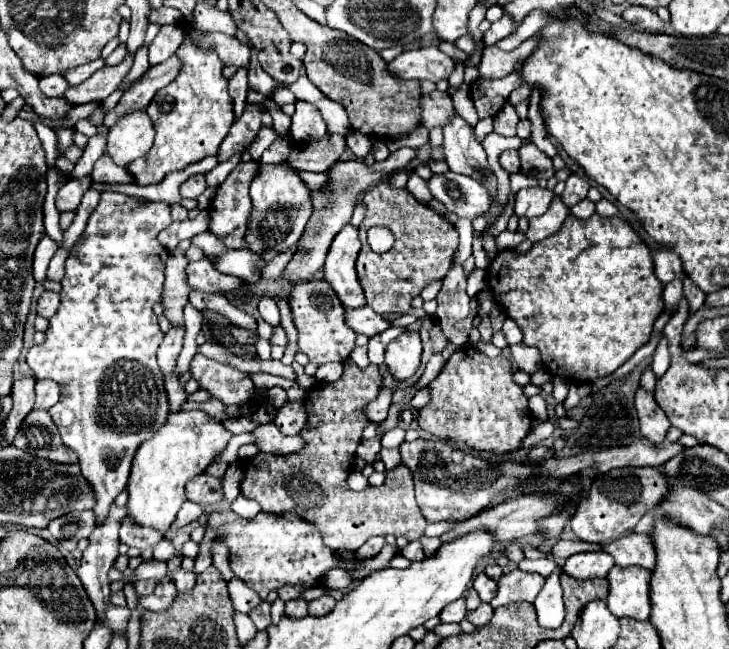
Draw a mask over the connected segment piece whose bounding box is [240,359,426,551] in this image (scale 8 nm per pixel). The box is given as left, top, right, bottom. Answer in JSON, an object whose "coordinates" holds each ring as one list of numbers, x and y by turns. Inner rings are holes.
{"coordinates":[[346,359,344,361,344,373,336,383,318,383,314,385,312,393,306,395,306,411,308,411,308,423,300,431,300,437,306,441,304,449,288,455,268,455,268,453,258,453,252,459,246,459,242,465,244,477,240,481,240,491,246,499,254,499,260,503,264,511,280,513,280,511,294,511,302,519,310,521,312,525,318,527,322,533,324,545,330,549,348,549,356,551,360,549,370,537,403,537,407,541,418,541,424,535,426,519,420,515,420,509,414,499,414,481,412,473,408,467,400,464,398,467,386,471,386,480,379,487,368,486,364,491,356,493,348,487,346,477,348,477,348,467,350,460,356,453,356,448,362,440,362,431,366,425,370,425,370,419,364,415,364,407,376,399,376,395,382,389,382,373,380,367,368,365,366,369,360,369,354,361],[266,487,278,487,276,491,264,493]]}

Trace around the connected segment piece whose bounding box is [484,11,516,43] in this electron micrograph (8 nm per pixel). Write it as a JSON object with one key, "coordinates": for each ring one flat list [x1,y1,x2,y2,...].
{"coordinates":[[504,11,504,15,496,23,492,23,492,27,484,33,484,41,486,43,498,43,500,39,512,35,514,31,516,31,514,19,512,19,512,15,508,11]]}

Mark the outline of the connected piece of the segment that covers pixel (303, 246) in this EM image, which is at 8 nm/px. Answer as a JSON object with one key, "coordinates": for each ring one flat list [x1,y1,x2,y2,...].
{"coordinates":[[402,147,394,153,390,153,390,157,386,161,374,163,374,165,366,165,364,161,336,161,334,165,330,165,328,169,328,187,324,191,312,191,312,215,308,219,308,227,304,227,304,235,298,241,298,249,292,255,292,259,288,261,286,269,282,271,282,279,288,285,296,285,296,283,304,283,308,279,314,279,314,275,322,269,328,247,332,243,332,239,336,237,336,233,350,223,354,205,358,203,358,197,368,191,368,187,372,187,374,183,382,181,382,177,386,177,386,173,392,173,400,167,404,167,410,159,414,159,414,149,410,147]]}

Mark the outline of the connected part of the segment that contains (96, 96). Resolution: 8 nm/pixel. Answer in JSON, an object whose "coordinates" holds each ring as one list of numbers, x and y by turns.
{"coordinates":[[128,53,122,59,122,63,118,63,116,67,102,67,102,69,98,69,82,85,70,87,66,91,66,95,64,95,66,101,74,103,74,105,82,105,82,103,90,103,90,101,104,101,124,81,124,77,128,75,132,63,134,63,134,55]]}

